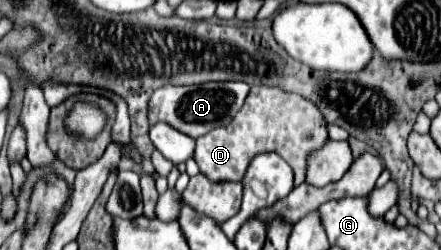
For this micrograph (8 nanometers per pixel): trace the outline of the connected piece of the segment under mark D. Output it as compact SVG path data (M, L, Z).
M252 87L230 125L210 131L206 137L196 141L194 159L210 181L240 181L254 155L262 151L276 151L292 167L294 183L300 185L306 177L308 153L320 149L326 141L326 121L312 101L298 97L296 93L286 93L278 87Z

